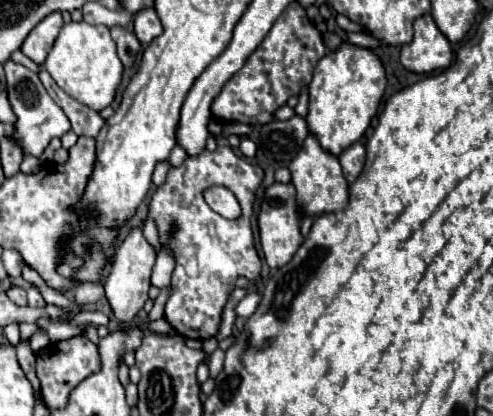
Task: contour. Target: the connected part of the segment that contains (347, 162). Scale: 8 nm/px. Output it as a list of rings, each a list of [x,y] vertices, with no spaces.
[[[354,142],[352,146],[348,146],[342,154],[340,154],[340,164],[342,164],[342,170],[344,170],[344,176],[346,180],[352,184],[362,168],[364,168],[364,162],[366,162],[366,150],[360,142]]]

